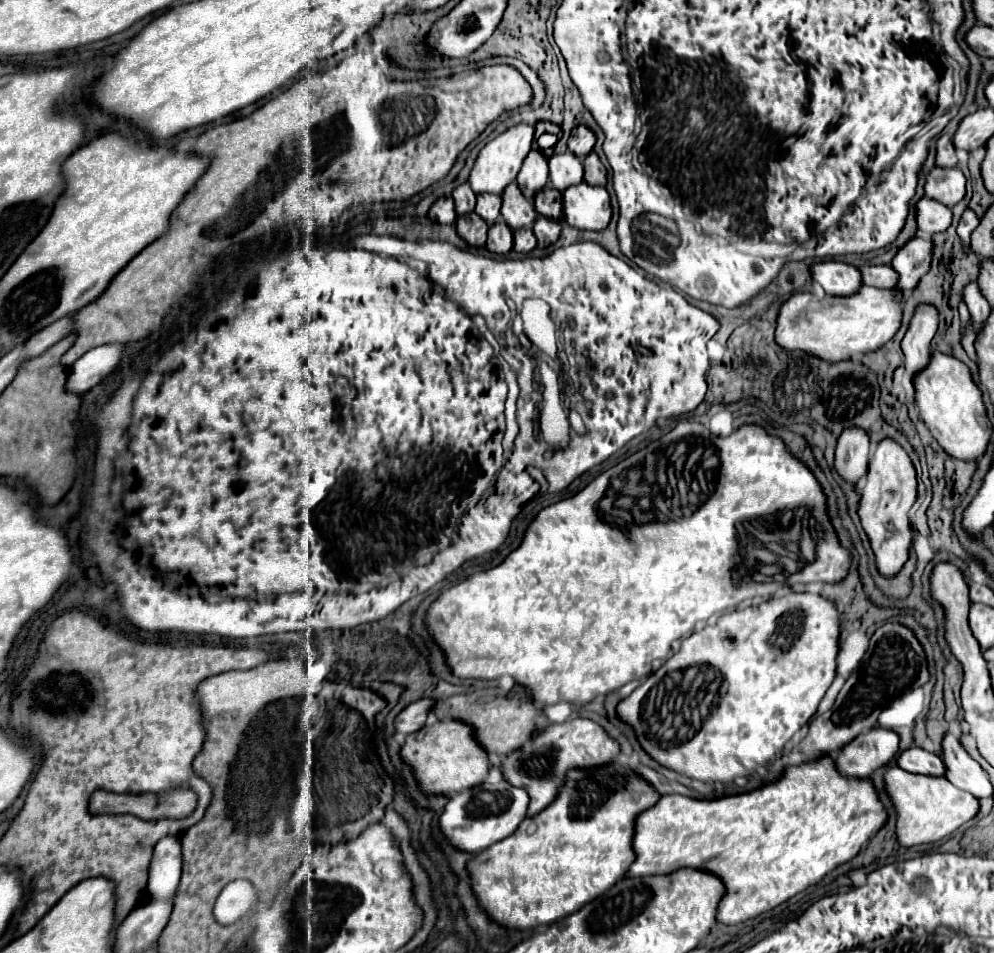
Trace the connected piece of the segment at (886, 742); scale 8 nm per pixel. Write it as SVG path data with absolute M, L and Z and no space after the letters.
M874 728L858 734L854 742L846 744L838 756L836 764L842 774L868 778L874 770L886 766L898 752L898 734L886 728Z

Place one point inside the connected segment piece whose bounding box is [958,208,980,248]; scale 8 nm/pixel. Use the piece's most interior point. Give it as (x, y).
(969, 221)

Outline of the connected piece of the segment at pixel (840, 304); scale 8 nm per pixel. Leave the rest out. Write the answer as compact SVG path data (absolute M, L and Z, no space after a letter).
M864 286L858 294L848 296L848 298L838 298L838 296L818 298L810 292L794 294L780 308L778 326L776 326L776 342L786 350L804 350L804 352L818 356L822 360L828 360L828 362L840 362L840 360L848 360L848 358L858 360L862 354L882 348L888 340L892 340L896 336L896 332L902 326L904 302L906 302L906 294L902 294L900 288L874 288L874 286Z

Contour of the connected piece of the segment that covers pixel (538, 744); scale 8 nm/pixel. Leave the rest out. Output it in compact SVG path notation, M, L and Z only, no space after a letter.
M574 718L562 724L548 724L540 728L540 732L520 752L516 750L504 758L502 768L508 782L522 786L530 794L528 816L534 816L552 802L570 766L602 766L602 762L612 762L618 752L620 744L598 722L590 718Z

